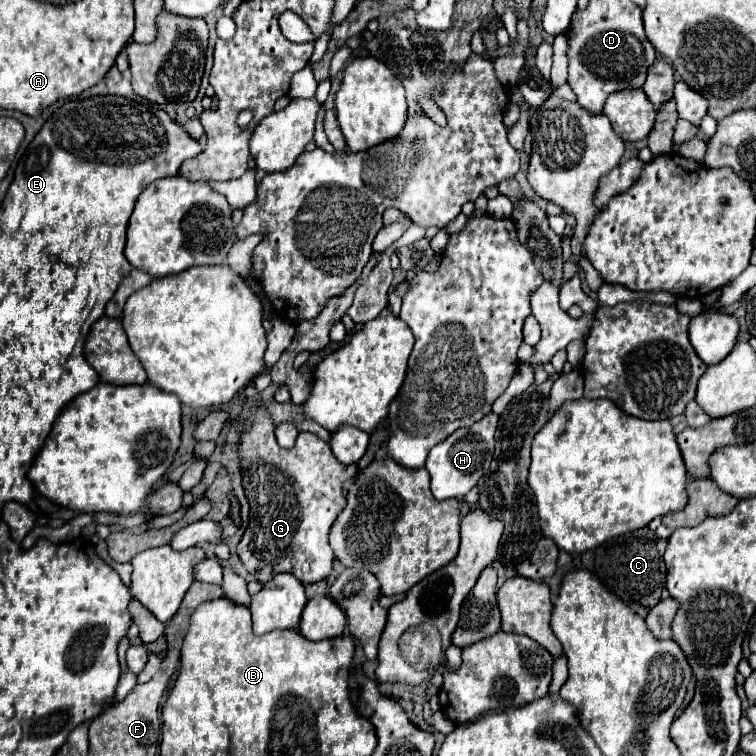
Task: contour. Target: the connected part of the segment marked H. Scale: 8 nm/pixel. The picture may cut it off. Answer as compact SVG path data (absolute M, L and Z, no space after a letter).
M491 412L483 420L479 420L477 424L453 432L447 440L437 444L429 452L429 460L427 460L425 468L431 474L431 492L437 500L447 500L447 498L459 498L461 500L461 498L465 498L465 494L489 470L489 464L493 458L493 448L495 448L495 440L493 440L495 428L497 428L497 414Z

